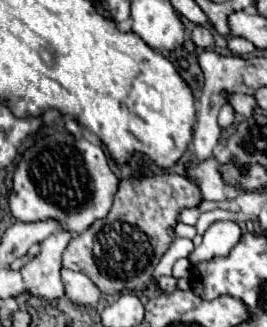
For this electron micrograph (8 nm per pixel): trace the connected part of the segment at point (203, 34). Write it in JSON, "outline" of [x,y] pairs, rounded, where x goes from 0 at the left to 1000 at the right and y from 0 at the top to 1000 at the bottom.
{"outline":[[[727,80],[719,92],[719,128],[749,147],[787,147],[801,141],[801,122],[794,122],[794,98],[772,86],[772,80]]]}

